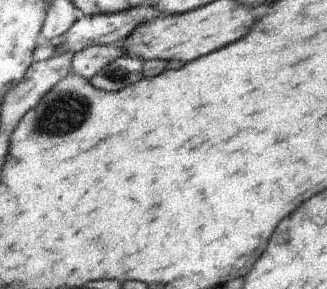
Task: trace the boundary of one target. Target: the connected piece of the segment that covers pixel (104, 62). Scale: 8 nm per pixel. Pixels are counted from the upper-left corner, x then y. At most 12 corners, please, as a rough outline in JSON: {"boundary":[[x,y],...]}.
{"boundary":[[94,45],[75,53],[74,73],[91,81],[127,56],[121,45]]}

